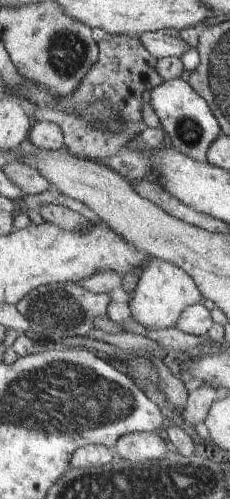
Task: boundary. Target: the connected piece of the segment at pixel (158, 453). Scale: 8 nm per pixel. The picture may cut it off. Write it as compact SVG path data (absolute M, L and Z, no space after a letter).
M132 432L118 440L115 449L118 456L131 462L150 462L160 460L173 450L167 439L156 433Z

